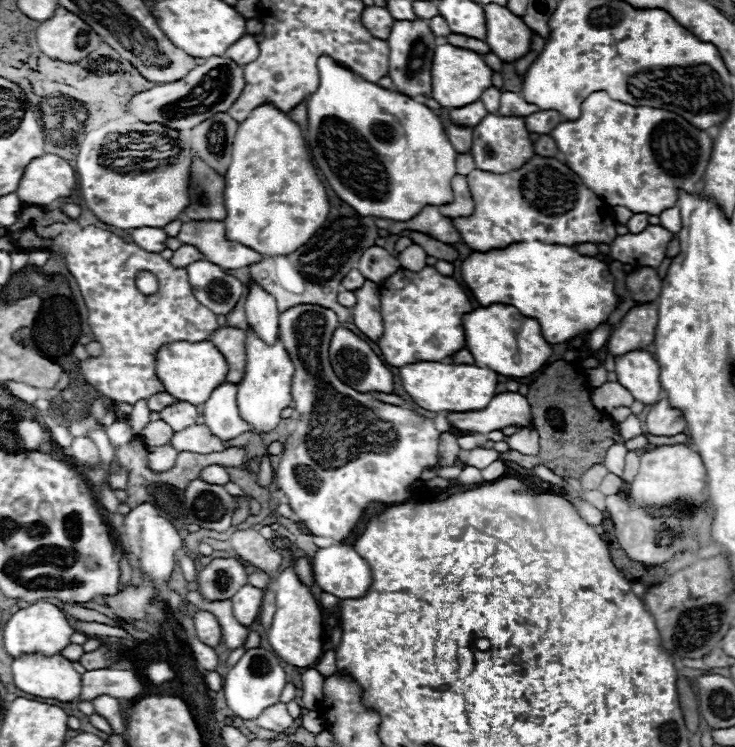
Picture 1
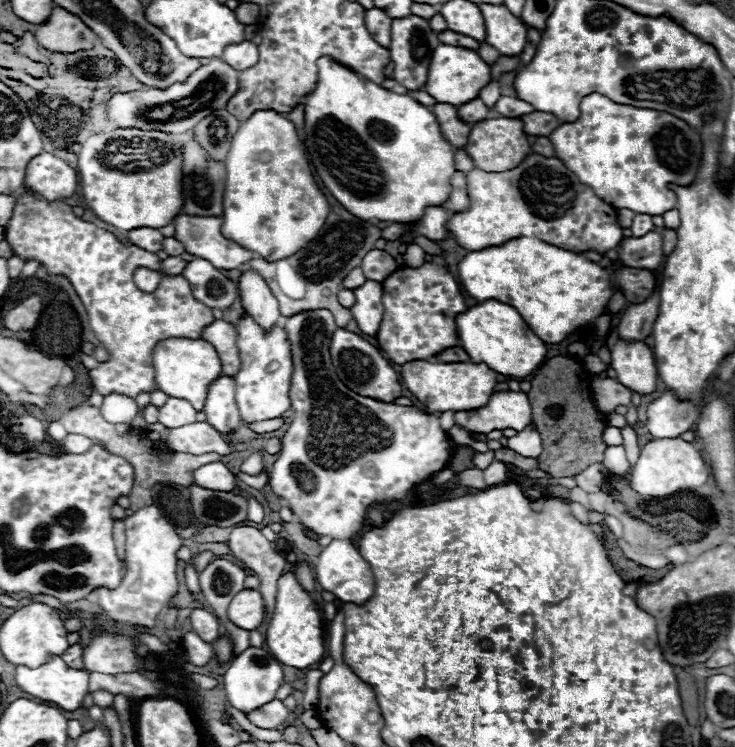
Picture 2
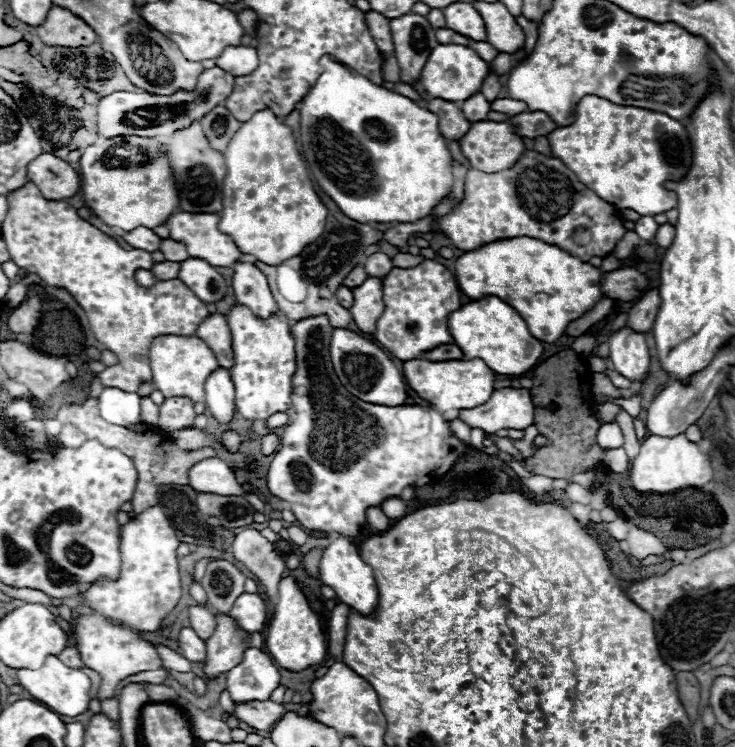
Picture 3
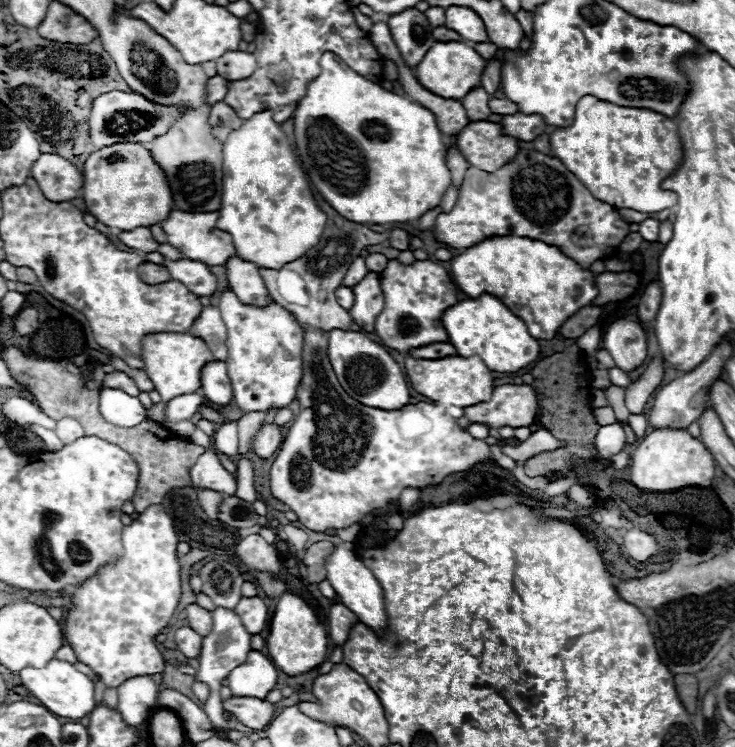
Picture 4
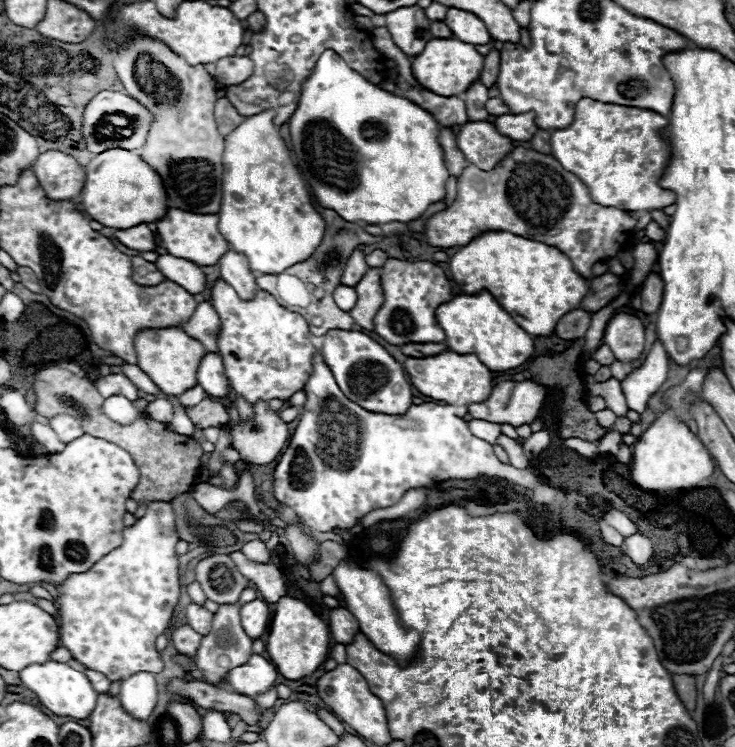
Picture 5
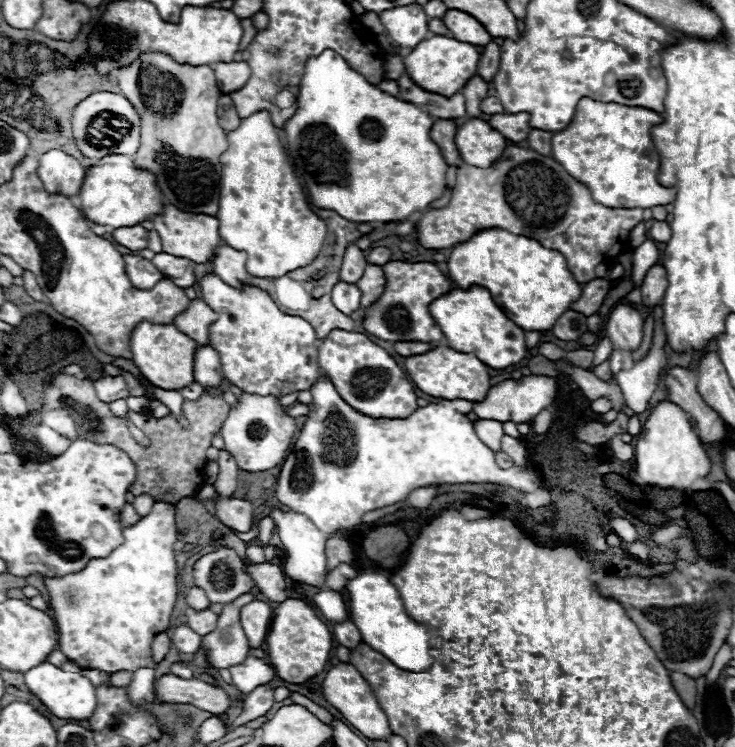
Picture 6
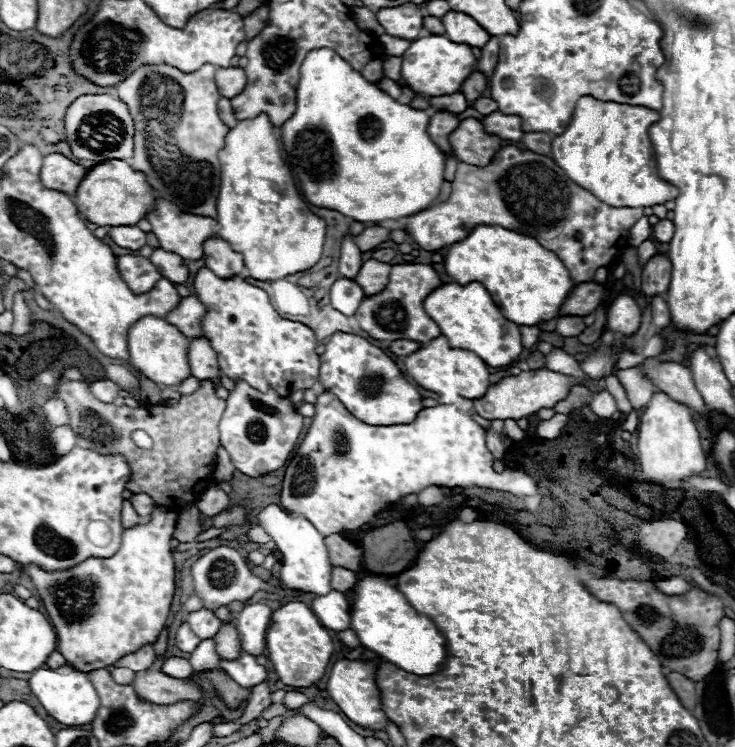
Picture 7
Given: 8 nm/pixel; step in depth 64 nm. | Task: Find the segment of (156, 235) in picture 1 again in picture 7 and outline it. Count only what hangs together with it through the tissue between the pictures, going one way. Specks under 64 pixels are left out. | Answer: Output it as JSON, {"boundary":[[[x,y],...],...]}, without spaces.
{"boundary":[[[110,226],[108,236],[122,248],[138,250],[146,246],[146,232],[138,226]]]}

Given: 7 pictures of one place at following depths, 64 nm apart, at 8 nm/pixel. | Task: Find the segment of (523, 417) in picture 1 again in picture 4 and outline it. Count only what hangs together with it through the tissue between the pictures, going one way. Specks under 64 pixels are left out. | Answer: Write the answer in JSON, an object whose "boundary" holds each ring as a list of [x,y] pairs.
{"boundary":[[[502,384],[502,386],[496,386],[490,402],[480,402],[478,406],[464,408],[464,416],[470,422],[488,424],[492,428],[492,436],[496,434],[496,428],[500,428],[500,426],[510,426],[510,428],[530,426],[530,424],[536,422],[536,414],[538,414],[538,396],[536,396],[536,390],[528,384]]]}

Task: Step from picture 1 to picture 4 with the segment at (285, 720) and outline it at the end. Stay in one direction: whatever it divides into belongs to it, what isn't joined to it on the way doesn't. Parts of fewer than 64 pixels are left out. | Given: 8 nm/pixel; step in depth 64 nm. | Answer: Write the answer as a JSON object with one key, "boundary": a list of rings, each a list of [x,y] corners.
{"boundary":[[[230,696],[228,700],[222,702],[222,706],[226,712],[234,714],[244,726],[248,726],[252,730],[264,730],[276,714],[274,704],[268,704],[268,702],[258,700],[258,698]]]}

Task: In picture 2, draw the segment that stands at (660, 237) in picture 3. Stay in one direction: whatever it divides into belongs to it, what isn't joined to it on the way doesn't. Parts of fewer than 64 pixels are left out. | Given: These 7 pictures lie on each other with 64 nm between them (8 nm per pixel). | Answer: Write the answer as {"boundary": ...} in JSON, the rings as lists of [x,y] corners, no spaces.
{"boundary":[[[662,226],[658,230],[662,234],[662,250],[664,250],[664,254],[670,254],[676,246],[676,232],[672,228],[666,228],[666,226]]]}

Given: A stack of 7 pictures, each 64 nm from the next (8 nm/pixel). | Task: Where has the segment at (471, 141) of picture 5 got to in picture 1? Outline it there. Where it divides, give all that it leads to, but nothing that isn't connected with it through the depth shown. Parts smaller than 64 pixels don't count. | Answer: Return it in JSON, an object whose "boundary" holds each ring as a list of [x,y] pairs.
{"boundary":[[[488,114],[480,124],[474,126],[470,154],[474,158],[476,168],[486,170],[486,172],[504,174],[504,172],[510,172],[510,170],[524,166],[534,156],[534,144],[530,140],[530,132],[526,130],[524,118]]]}

